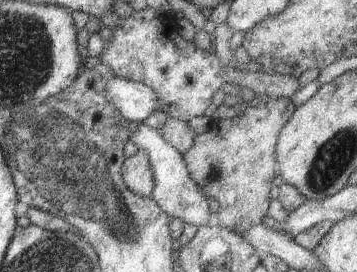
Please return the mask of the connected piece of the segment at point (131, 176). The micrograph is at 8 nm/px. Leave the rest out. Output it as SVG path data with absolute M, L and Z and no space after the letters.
M138 149L135 154L123 160L121 177L130 191L140 196L151 196L154 186L153 170L144 150Z

